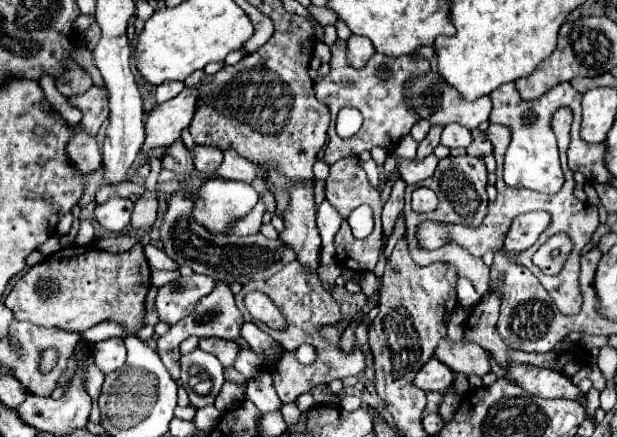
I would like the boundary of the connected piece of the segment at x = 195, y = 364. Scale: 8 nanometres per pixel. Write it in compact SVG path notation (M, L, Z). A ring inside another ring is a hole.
M199 347L195 349L195 351L191 351L191 353L185 353L185 355L181 355L181 383L187 387L187 391L193 391L193 389L189 389L189 371L201 371L201 373L207 373L207 377L209 377L209 381L213 383L211 385L211 393L207 395L207 399L209 399L209 403L213 401L213 397L219 393L219 389L221 389L221 385L223 385L223 365L217 361L217 357L213 357L211 353L205 353L205 351L201 351Z

